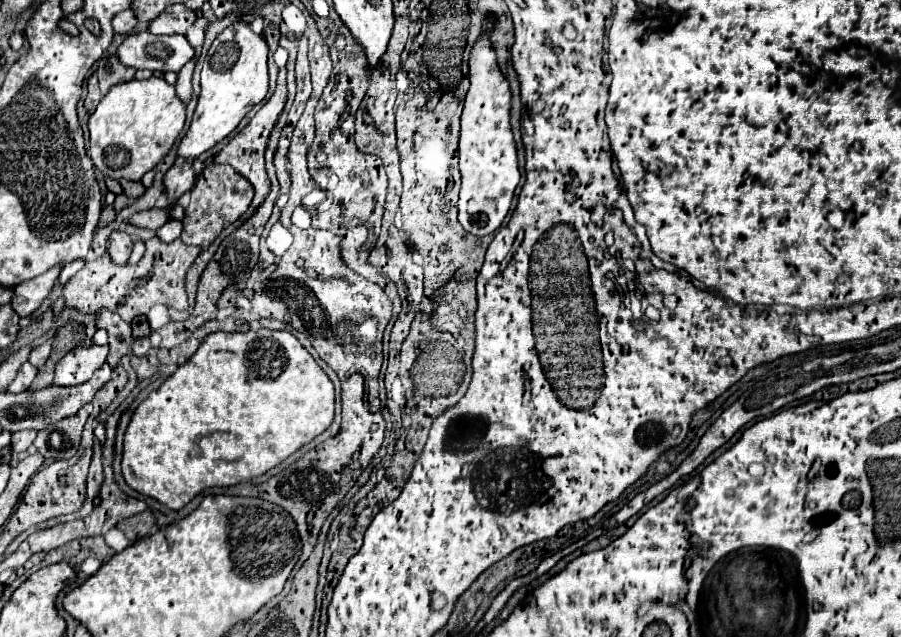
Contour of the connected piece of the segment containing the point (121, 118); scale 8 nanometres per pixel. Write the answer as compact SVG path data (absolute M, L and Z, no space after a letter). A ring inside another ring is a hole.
M152 76L148 80L116 84L100 100L88 120L88 156L92 158L94 166L108 178L140 180L172 148L174 140L184 128L184 120L186 106L176 96L174 86L170 86L164 78Z

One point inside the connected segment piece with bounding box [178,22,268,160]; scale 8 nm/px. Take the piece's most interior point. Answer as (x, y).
(234, 77)

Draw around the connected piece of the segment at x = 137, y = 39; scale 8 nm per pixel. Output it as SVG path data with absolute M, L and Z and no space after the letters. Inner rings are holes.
M136 32L126 36L118 48L118 58L124 66L148 68L152 72L180 72L192 56L194 48L182 34L154 36L152 32Z

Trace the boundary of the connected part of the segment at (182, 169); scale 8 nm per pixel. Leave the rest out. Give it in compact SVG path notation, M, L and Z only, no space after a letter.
M184 162L180 166L172 166L164 174L164 192L170 202L176 202L192 186L194 186L194 170L188 162Z

